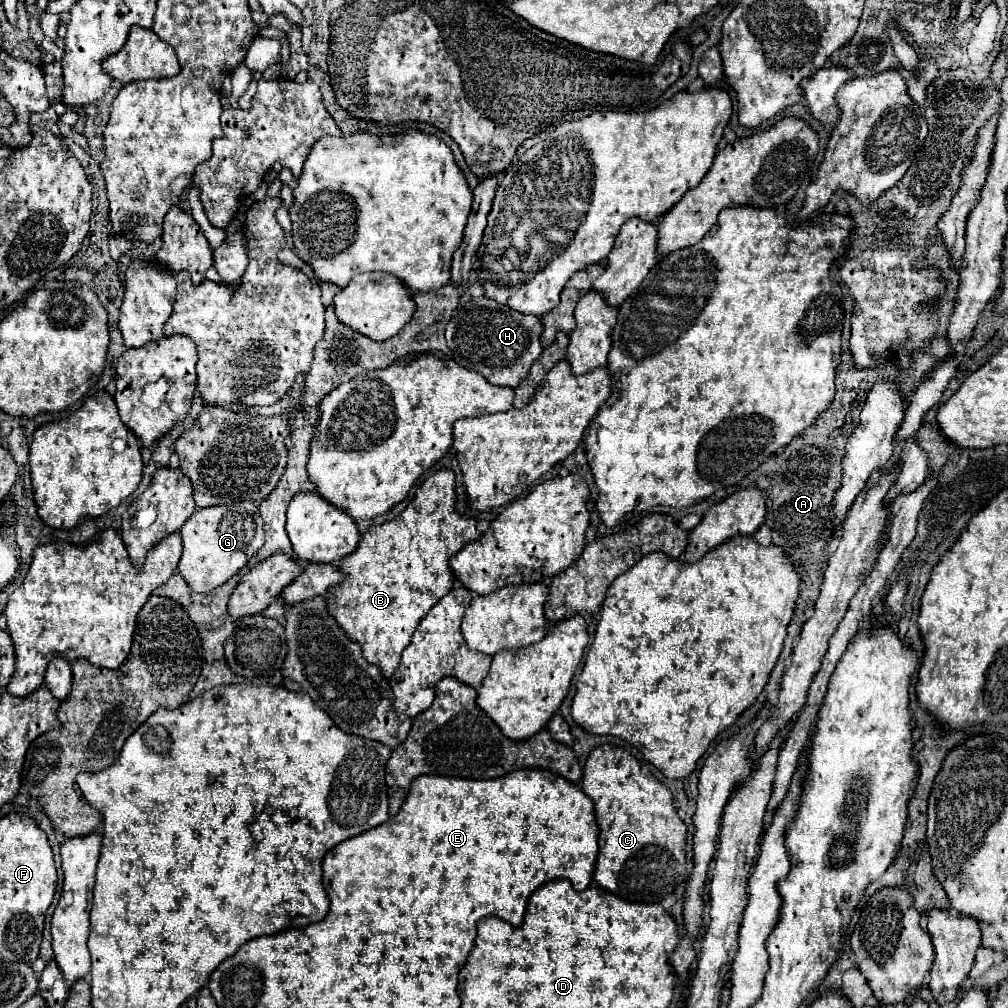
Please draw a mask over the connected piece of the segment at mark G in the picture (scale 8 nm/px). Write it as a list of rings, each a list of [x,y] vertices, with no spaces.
[[[241,501],[235,505],[197,509],[181,527],[183,557],[179,561],[179,573],[193,591],[209,593],[249,563],[249,559],[261,549],[263,537],[265,533],[257,503]]]

